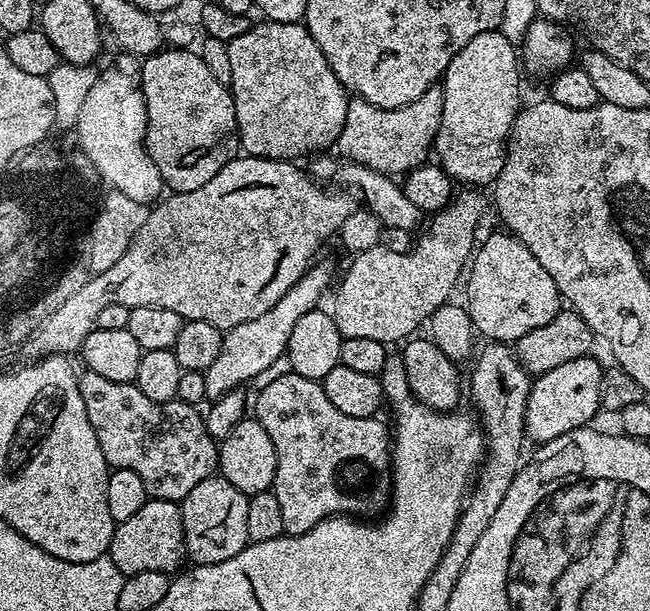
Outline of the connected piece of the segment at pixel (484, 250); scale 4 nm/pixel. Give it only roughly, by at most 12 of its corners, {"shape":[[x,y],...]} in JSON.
{"shape":[[507,231],[471,257],[466,307],[511,345],[562,311],[542,262]]}

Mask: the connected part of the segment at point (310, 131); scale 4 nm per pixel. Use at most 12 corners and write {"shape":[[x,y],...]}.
{"shape":[[303,23],[227,41],[241,149],[340,139],[349,93]]}

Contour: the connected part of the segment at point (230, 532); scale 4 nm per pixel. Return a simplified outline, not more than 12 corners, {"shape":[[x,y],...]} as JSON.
{"shape":[[219,474],[179,501],[193,565],[250,541],[248,496]]}

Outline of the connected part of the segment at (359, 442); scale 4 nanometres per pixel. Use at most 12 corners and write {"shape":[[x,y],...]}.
{"shape":[[290,372],[257,391],[289,536],[390,500],[390,428]]}

